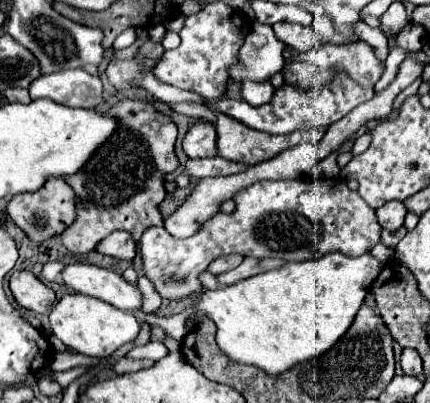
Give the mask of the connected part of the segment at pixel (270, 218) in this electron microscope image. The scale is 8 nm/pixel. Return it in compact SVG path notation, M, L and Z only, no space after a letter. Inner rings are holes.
M341 177L331 179L289 179L289 181L257 181L249 189L235 195L235 211L230 214L218 212L201 225L201 229L189 239L173 239L164 227L153 226L141 237L141 255L145 275L153 281L157 293L163 299L181 299L193 293L205 291L197 279L209 263L221 255L251 255L251 257L279 257L283 261L307 261L323 257L329 251L339 251L349 257L357 257L379 243L381 227L375 219L375 211L361 199L357 191L351 191Z

